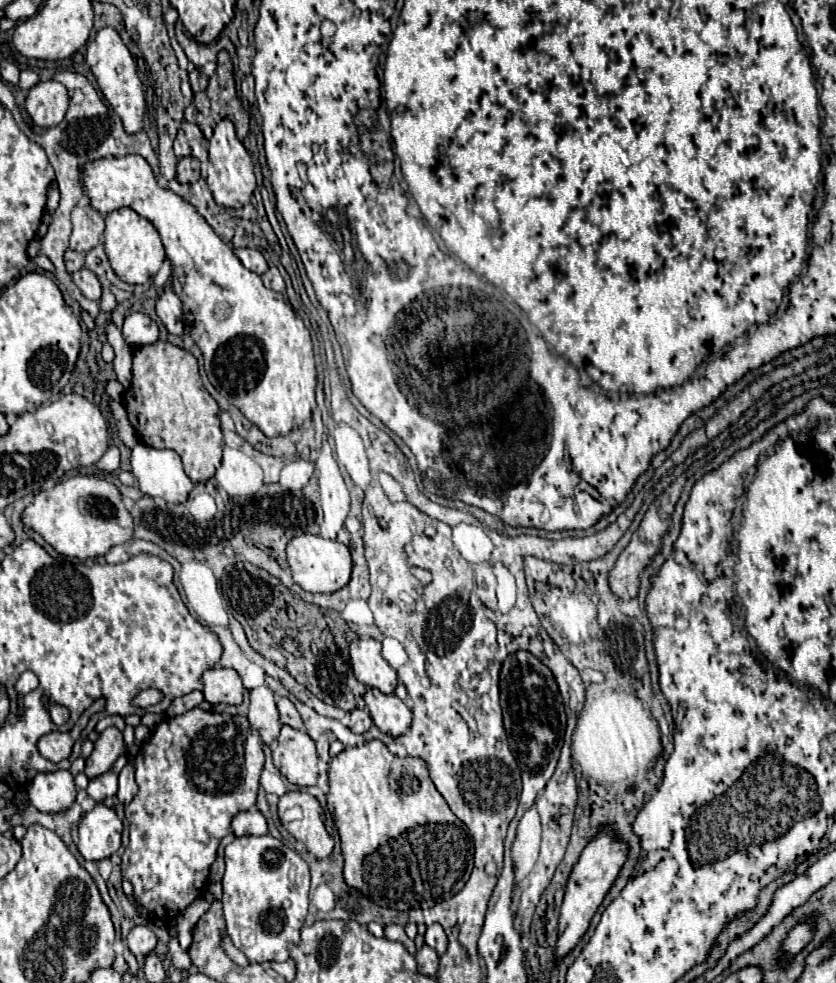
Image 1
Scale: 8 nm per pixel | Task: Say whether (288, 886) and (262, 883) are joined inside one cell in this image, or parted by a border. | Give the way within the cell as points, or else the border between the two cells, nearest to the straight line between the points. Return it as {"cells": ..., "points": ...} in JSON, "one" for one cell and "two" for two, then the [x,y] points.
{"cells":"one","points":[[275,886]]}

